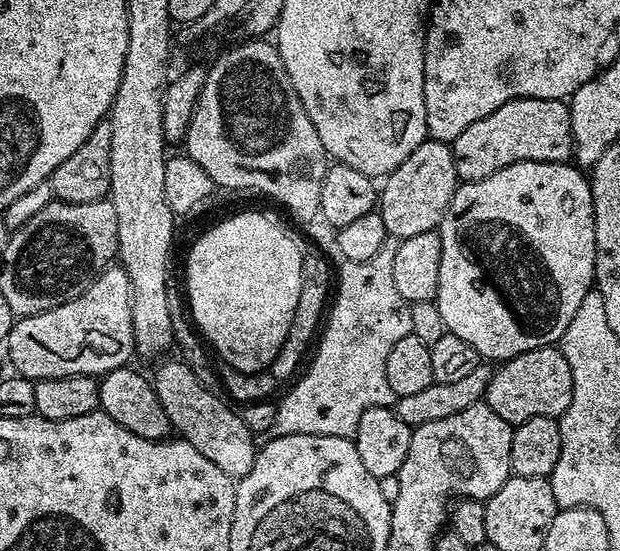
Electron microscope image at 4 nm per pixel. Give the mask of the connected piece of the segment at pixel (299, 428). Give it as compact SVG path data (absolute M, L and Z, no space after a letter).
M388 236L384 240L384 248L380 248L372 260L343 261L339 270L337 267L336 293L316 349L309 359L310 367L302 379L299 377L293 383L295 386L283 396L282 402L277 403L278 411L272 428L254 435L255 447L261 448L280 436L293 434L353 439L364 412L378 407L393 407L396 395L388 385L388 352L392 352L392 344L396 344L396 340L412 334L410 303L400 296L392 280L398 243L399 239Z

